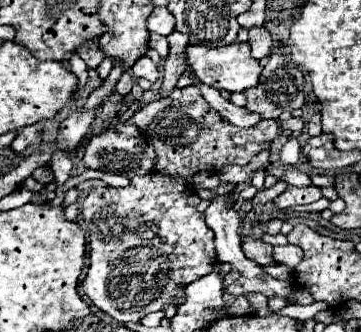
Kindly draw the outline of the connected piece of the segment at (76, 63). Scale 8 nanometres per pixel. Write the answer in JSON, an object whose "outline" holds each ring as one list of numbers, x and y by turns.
{"outline":[[77,50,72,52,71,61,70,61,70,70,73,70,73,74,79,78,79,84,77,88,83,88,85,82,87,82,87,64,84,61,79,61,79,55]]}

